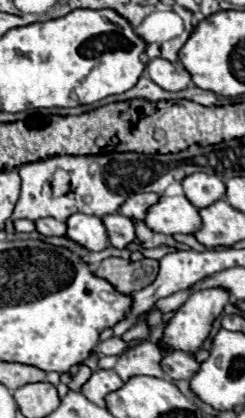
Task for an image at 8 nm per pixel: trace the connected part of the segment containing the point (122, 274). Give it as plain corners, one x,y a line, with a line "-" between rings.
110,257
100,263
96,275
108,279
118,291
132,293
136,289
143,289
150,285
158,271
158,260
144,257
142,261
130,261
130,259

